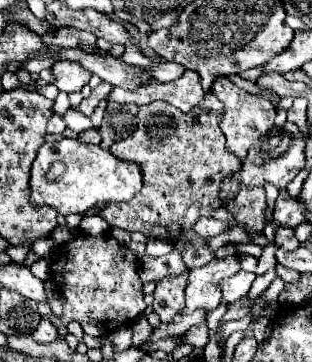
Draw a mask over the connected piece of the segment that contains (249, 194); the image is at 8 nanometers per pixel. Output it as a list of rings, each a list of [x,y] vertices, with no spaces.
[[[203,98],[199,102],[199,106],[195,106],[191,112],[181,112],[175,109],[163,100],[139,106],[137,112],[137,130],[129,136],[123,138],[119,142],[115,142],[111,146],[111,154],[121,158],[121,160],[131,160],[137,162],[143,170],[143,188],[129,200],[123,202],[119,206],[123,206],[121,210],[115,210],[115,204],[107,204],[105,210],[101,210],[99,214],[109,222],[111,228],[123,228],[123,230],[137,230],[141,234],[145,234],[147,238],[159,238],[159,240],[191,240],[189,246],[185,246],[183,254],[191,254],[191,258],[183,258],[183,262],[187,264],[187,268],[199,268],[207,262],[211,262],[215,256],[215,252],[211,250],[211,246],[207,244],[207,238],[201,238],[199,234],[195,234],[193,226],[199,218],[209,218],[215,210],[225,208],[243,230],[247,232],[263,232],[265,228],[265,190],[263,188],[251,188],[251,186],[241,186],[241,190],[237,192],[237,196],[233,200],[229,200],[227,204],[221,202],[219,198],[219,190],[221,184],[227,176],[235,174],[237,170],[241,170],[241,162],[237,156],[229,154],[225,150],[225,136],[219,128],[219,120],[221,120],[221,104],[217,102],[217,98]]]

